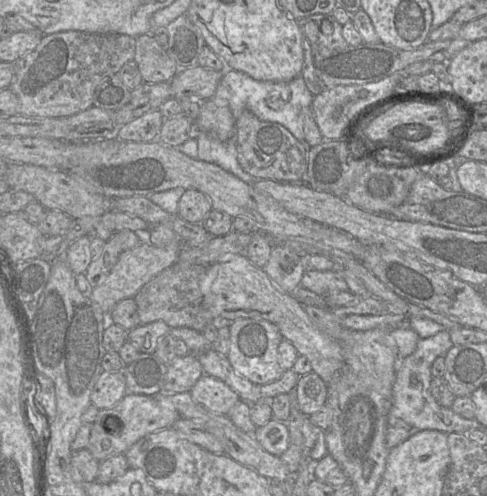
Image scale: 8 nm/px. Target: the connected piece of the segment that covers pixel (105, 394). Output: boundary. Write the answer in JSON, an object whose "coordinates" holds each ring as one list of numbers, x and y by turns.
{"coordinates":[[103,371,93,388,90,400,99,410,112,408,126,393,126,378,122,371]]}

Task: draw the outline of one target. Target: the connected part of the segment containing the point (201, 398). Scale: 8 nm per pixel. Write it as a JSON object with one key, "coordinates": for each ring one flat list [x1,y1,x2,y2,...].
{"coordinates":[[206,374,197,380,190,394,194,402,206,410,225,416,240,401,238,394,227,384]]}

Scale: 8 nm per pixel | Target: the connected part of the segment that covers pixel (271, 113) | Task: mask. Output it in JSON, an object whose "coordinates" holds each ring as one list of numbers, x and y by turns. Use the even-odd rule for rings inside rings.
{"coordinates":[[226,69,211,99,217,106,228,107,235,119,244,110,249,110,261,121,283,125,297,140,306,143,300,111,304,107,312,105,314,96,307,88,301,75,288,82,259,81,243,72]]}

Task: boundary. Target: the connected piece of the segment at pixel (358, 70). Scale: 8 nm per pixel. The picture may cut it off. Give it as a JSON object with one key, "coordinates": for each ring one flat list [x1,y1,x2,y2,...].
{"coordinates":[[308,21,304,25,302,35,305,35,310,42,316,74,327,88,377,82,396,72,402,72,407,66,420,61,448,62,454,55,470,44,467,40,456,37,435,42,427,41,417,48,408,50,387,46,382,42,366,43,364,41,358,45,348,44,343,49,329,49,320,44,319,27,314,21]]}

